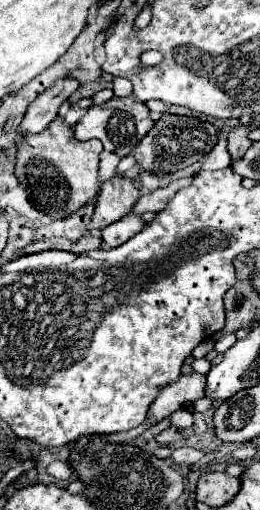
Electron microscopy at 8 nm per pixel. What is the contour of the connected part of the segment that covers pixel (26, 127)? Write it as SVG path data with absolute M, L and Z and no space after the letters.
M69 77L55 81L55 85L51 85L45 93L41 93L41 97L37 97L29 105L29 109L21 121L21 127L19 127L19 135L41 133L57 117L59 105L63 101L67 101L77 87L79 87L79 81L73 81Z

